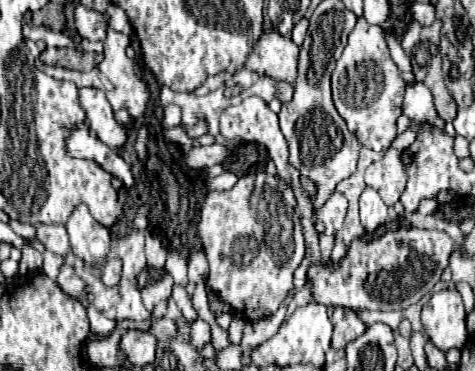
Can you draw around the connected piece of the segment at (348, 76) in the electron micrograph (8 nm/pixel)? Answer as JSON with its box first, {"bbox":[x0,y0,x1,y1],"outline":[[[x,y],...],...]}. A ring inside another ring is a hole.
{"bbox":[331,18,405,152],"outline":[[[357,18],[357,24],[347,38],[347,46],[333,70],[331,88],[335,108],[347,122],[349,132],[357,136],[357,142],[375,152],[389,150],[397,136],[395,122],[401,116],[405,82],[389,54],[383,28],[369,24],[365,18]]]}

